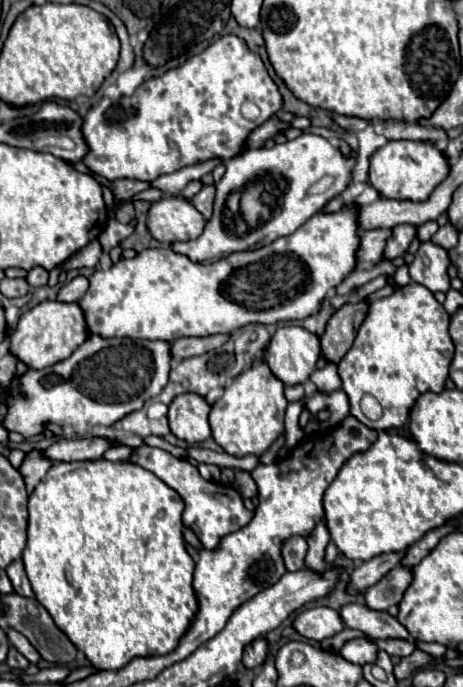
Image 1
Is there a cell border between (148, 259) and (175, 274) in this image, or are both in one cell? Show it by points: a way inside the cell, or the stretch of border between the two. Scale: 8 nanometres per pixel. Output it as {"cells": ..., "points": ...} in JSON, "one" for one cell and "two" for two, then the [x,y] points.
{"cells":"one","points":[[159,270]]}

